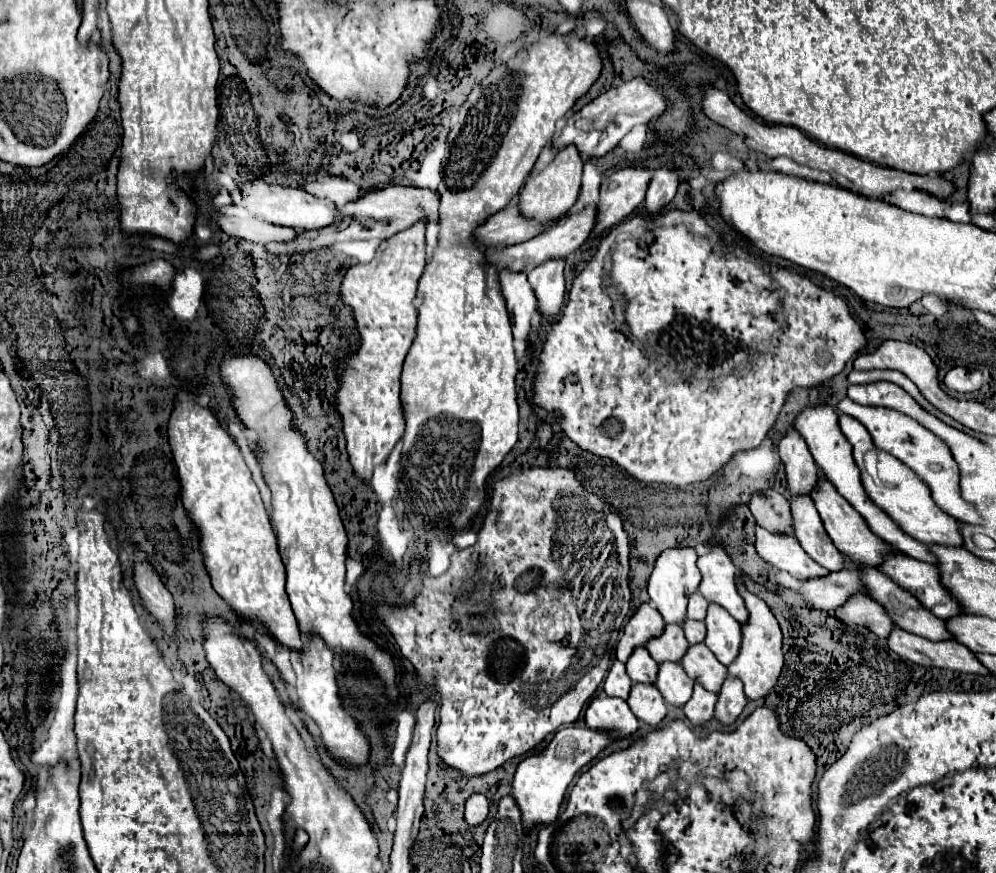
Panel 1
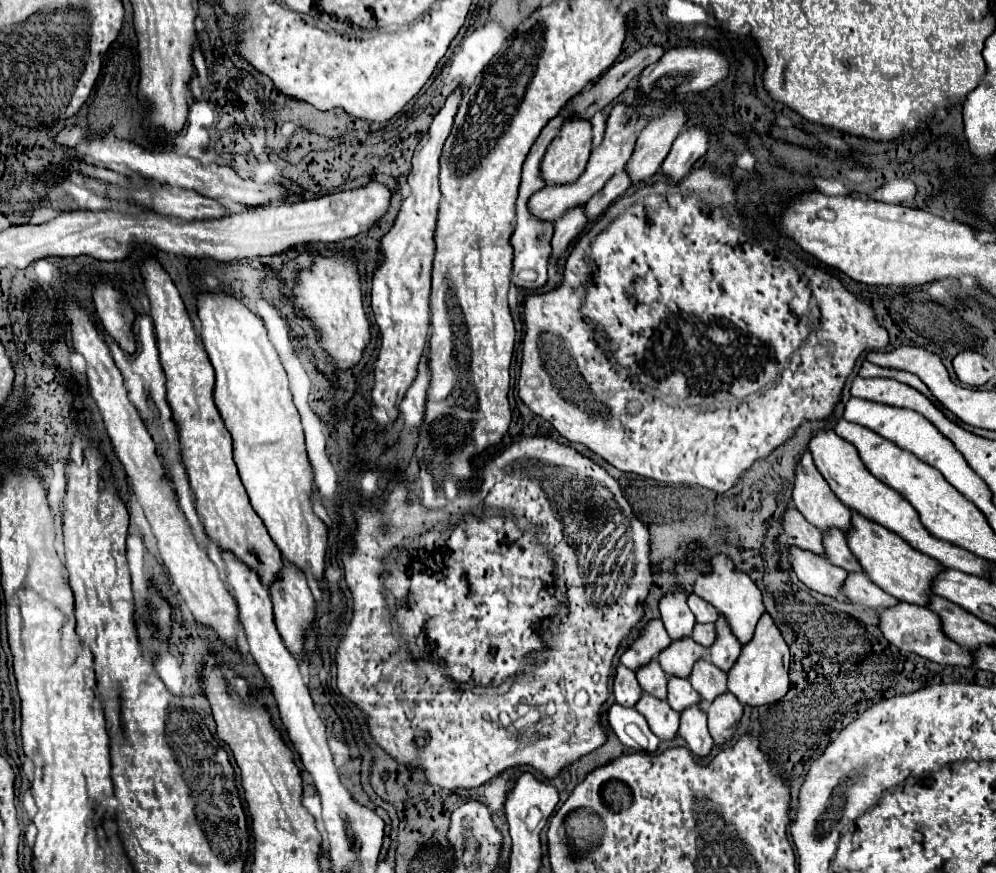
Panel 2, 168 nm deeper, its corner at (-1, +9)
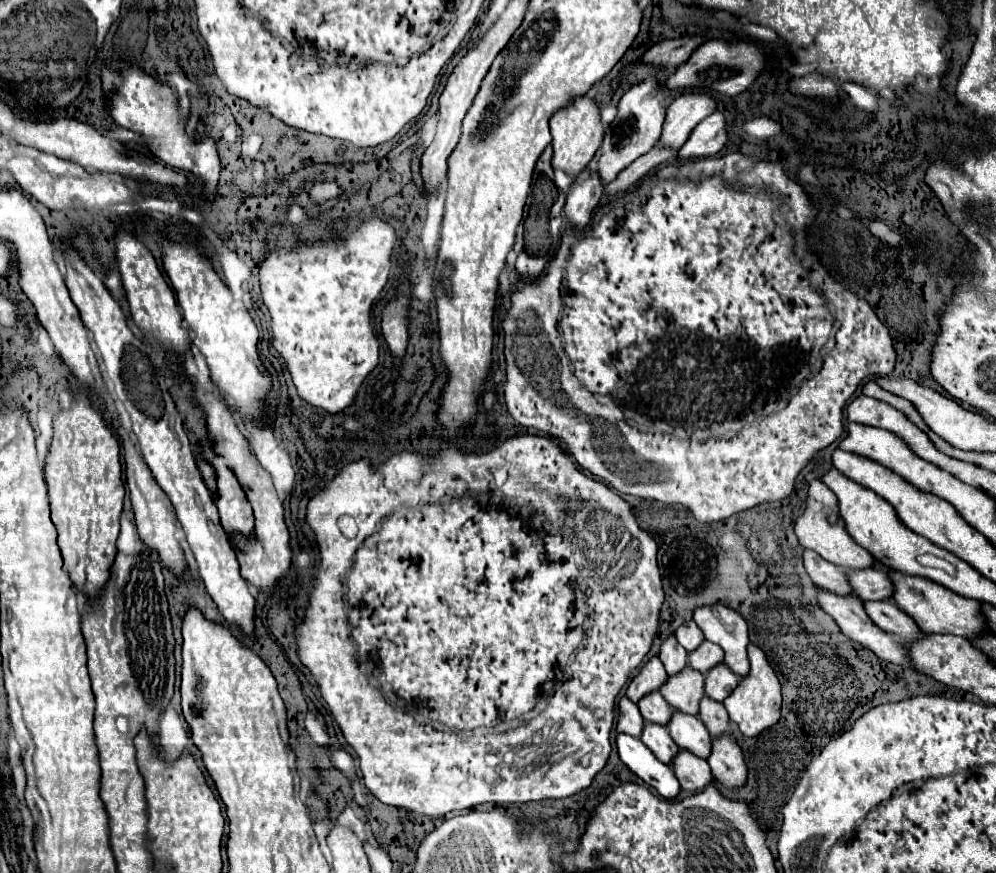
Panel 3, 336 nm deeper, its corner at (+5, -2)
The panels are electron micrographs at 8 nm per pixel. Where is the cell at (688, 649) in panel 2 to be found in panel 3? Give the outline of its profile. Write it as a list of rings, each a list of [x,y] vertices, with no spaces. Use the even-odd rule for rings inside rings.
[[[685,667],[677,675],[669,675],[661,685],[659,693],[667,699],[673,709],[679,709],[689,715],[697,715],[697,703],[703,695],[703,673],[691,667]]]

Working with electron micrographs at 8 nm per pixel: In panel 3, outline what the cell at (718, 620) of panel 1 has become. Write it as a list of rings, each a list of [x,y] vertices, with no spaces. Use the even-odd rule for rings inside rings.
[[[717,663],[705,673],[705,693],[717,701],[723,701],[733,691],[733,687],[737,687],[737,683],[739,677],[725,663]]]

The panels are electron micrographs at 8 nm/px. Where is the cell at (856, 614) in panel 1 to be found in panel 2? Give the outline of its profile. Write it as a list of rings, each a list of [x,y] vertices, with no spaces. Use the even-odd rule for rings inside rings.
[[[899,602],[893,608],[881,610],[881,630],[883,630],[885,638],[891,644],[895,644],[899,650],[913,652],[913,654],[917,654],[925,660],[939,662],[939,664],[945,664],[945,666],[965,666],[965,668],[969,668],[973,664],[973,652],[959,646],[949,636],[945,636],[943,628],[941,628],[939,614],[931,612],[929,608],[919,608],[915,604]]]

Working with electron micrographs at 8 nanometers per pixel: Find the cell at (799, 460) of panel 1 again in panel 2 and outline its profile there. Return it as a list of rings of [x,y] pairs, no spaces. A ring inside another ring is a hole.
[[[805,452],[797,470],[795,470],[795,488],[793,488],[793,504],[795,508],[805,516],[807,522],[811,522],[821,532],[829,532],[831,528],[841,530],[847,534],[851,530],[851,510],[841,504],[841,500],[831,492],[827,480],[823,480],[821,472],[815,468],[811,452]]]

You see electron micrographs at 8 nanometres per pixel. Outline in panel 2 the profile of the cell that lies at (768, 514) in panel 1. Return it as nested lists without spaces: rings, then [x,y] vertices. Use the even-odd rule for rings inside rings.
[[[789,506],[785,510],[785,514],[783,514],[783,528],[785,528],[785,534],[789,536],[787,542],[791,546],[815,552],[817,556],[825,556],[823,534],[817,528],[813,528],[813,524],[809,524],[797,508]]]

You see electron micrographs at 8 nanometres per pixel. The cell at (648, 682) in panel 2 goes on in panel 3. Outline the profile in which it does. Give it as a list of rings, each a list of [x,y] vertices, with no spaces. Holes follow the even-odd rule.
[[[653,691],[649,695],[645,695],[643,699],[639,699],[639,711],[643,715],[645,721],[651,723],[659,723],[659,725],[667,725],[669,715],[673,713],[673,709],[669,707],[669,703],[665,703],[665,699],[661,697],[661,693]]]

